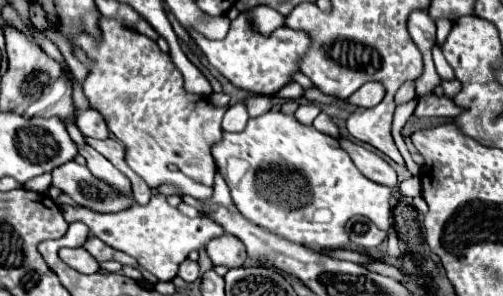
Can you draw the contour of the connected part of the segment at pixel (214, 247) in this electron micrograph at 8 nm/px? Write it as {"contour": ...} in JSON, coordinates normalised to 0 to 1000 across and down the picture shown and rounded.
{"contour":[[[445,787],[441,801],[417,807],[410,828],[410,848],[425,895],[449,895],[453,909],[481,902],[489,882],[489,841],[481,814],[473,814],[469,801],[457,801],[453,787]]]}

